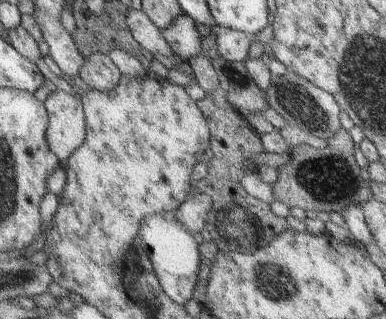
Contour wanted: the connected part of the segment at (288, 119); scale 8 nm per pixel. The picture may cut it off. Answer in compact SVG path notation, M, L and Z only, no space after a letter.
M288 71L283 76L271 76L266 89L266 102L282 117L286 125L294 125L318 139L330 140L341 127L338 122L341 110L332 95Z

